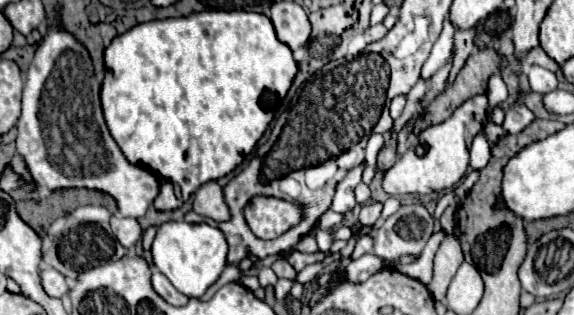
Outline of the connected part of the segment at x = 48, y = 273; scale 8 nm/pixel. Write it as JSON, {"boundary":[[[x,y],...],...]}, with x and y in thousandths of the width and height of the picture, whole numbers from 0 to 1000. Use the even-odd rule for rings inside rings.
{"boundary":[[[77,851],[73,857],[73,908],[77,908],[80,933],[91,940],[91,946],[111,946],[122,921],[111,876],[94,851]]]}

